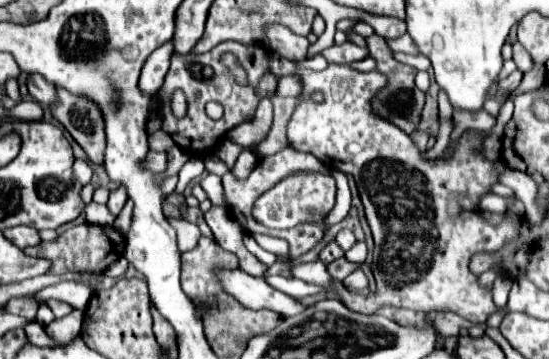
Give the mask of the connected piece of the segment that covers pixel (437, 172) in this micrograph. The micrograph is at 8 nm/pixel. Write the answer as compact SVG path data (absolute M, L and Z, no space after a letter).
M273 51L271 55L271 73L285 77L291 73L301 75L303 79L303 93L321 93L321 103L299 103L295 109L289 125L287 135L291 147L299 151L313 153L321 163L331 165L339 171L351 173L355 177L359 197L365 207L365 217L373 233L373 255L371 255L371 271L377 281L375 303L377 307L397 307L397 309L411 309L411 311L451 311L461 315L463 319L475 323L485 323L487 317L497 309L493 303L491 287L479 285L477 275L471 273L469 261L475 253L497 253L503 243L515 241L521 229L521 217L505 215L499 225L489 223L481 217L479 201L483 195L491 193L491 187L501 181L501 175L509 171L509 167L497 159L495 163L489 161L483 153L483 141L487 137L485 131L469 129L465 131L453 147L447 147L437 161L425 161L423 153L413 139L403 133L393 123L373 115L369 111L369 103L385 85L385 77L377 71L373 73L359 73L355 69L347 69L345 65L329 65L325 71L297 71L295 65Z

